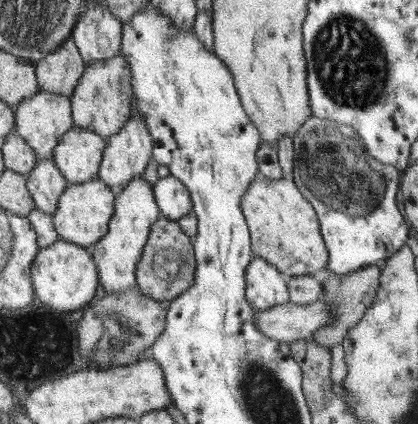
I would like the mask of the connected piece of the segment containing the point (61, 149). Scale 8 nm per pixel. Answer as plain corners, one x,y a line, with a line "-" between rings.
75,126
62,136
60,144
54,148
54,157
52,158
69,183
79,184
98,177
106,148
107,139
100,134

